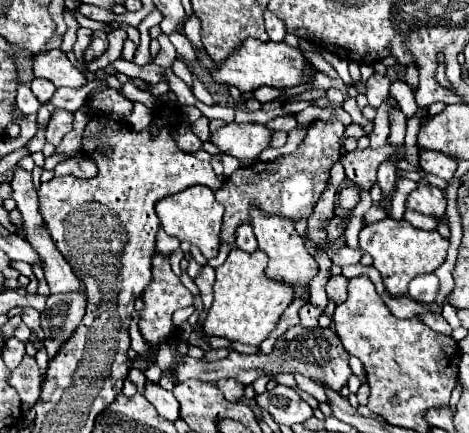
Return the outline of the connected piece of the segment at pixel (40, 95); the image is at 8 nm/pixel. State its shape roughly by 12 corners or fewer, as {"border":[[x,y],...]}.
{"border":[[33,78],[33,94],[41,104],[51,100],[55,86],[49,80]]}

